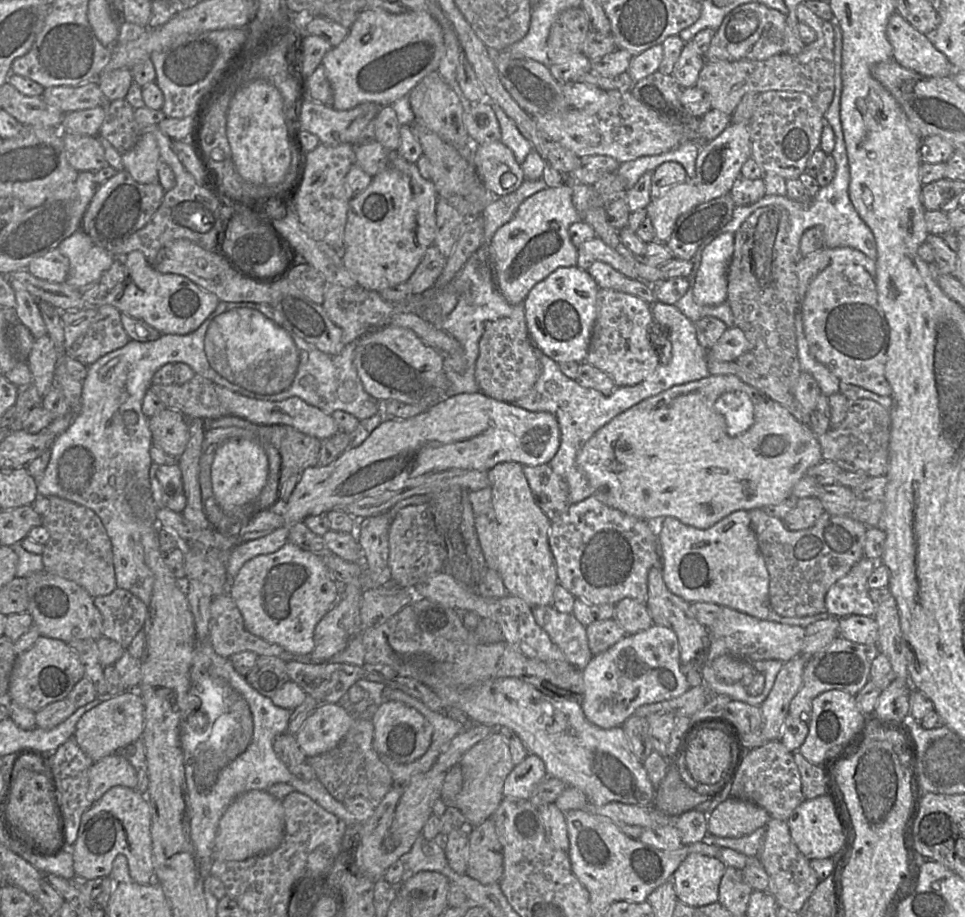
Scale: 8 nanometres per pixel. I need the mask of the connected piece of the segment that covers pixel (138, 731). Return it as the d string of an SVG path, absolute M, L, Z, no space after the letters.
M136 689L125 690L111 696L84 713L76 724L73 734L81 750L97 762L105 756L120 752L127 745L141 740L144 727L144 706Z

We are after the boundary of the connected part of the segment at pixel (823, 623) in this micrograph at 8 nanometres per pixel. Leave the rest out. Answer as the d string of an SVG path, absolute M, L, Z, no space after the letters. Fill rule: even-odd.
M830 616L825 620L820 620L806 626L800 654L811 657L834 639L838 638L840 636L839 621L838 617Z

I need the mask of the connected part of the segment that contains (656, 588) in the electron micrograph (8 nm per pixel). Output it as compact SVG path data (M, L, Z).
M659 560L651 567L648 573L648 593L645 602L654 624L667 627L677 636L681 664L691 665L701 670L710 647L710 634L708 628L702 625L690 611L691 603L673 594L666 586L663 579L662 562Z

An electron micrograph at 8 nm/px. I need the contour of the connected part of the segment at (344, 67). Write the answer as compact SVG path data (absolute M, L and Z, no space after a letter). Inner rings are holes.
M379 7L366 8L349 30L348 36L322 59L333 90L332 107L336 110L349 110L365 102L381 106L400 104L425 76L438 69L444 54L442 28L428 11L391 13Z

